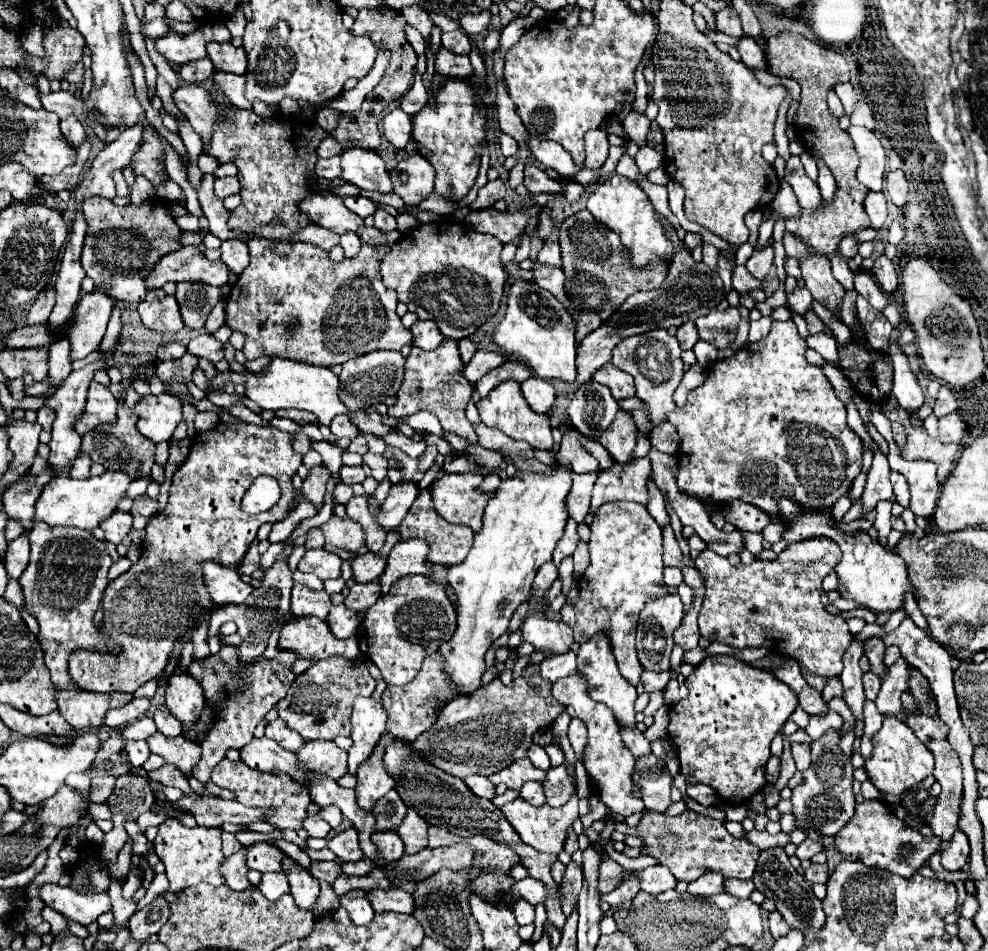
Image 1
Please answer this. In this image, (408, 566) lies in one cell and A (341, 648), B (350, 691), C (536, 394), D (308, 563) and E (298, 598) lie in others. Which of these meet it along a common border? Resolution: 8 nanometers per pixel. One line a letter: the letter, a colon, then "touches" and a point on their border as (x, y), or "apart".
A: apart
B: apart
C: apart
D: apart
E: apart

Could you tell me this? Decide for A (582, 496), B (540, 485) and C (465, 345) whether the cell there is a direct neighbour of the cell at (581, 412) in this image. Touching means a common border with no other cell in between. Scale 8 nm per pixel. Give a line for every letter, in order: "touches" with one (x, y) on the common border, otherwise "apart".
A: apart
B: apart
C: apart

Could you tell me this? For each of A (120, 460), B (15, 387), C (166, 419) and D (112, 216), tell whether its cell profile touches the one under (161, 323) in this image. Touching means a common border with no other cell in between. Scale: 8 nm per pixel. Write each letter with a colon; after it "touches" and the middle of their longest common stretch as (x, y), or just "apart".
A: apart
B: apart
C: apart
D: touches (144, 297)

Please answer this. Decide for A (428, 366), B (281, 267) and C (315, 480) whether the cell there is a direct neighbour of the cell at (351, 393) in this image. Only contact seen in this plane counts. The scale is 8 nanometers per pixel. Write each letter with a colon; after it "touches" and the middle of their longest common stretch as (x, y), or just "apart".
A: touches (403, 376)
B: touches (369, 352)
C: apart

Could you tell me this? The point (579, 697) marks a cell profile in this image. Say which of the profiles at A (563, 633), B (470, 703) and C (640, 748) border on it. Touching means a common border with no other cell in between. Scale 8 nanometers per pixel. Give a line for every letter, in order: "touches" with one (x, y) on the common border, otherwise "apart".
A: apart
B: touches (554, 697)
C: touches (625, 744)

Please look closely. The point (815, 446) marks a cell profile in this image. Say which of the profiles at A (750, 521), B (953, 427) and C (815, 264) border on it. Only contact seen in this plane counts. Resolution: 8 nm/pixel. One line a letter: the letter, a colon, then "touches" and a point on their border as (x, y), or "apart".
A: touches (749, 503)
B: apart
C: apart

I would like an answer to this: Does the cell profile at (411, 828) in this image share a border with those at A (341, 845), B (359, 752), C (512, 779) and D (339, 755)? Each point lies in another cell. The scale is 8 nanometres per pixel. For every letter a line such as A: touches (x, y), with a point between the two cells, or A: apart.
A: apart
B: apart
C: apart
D: apart

